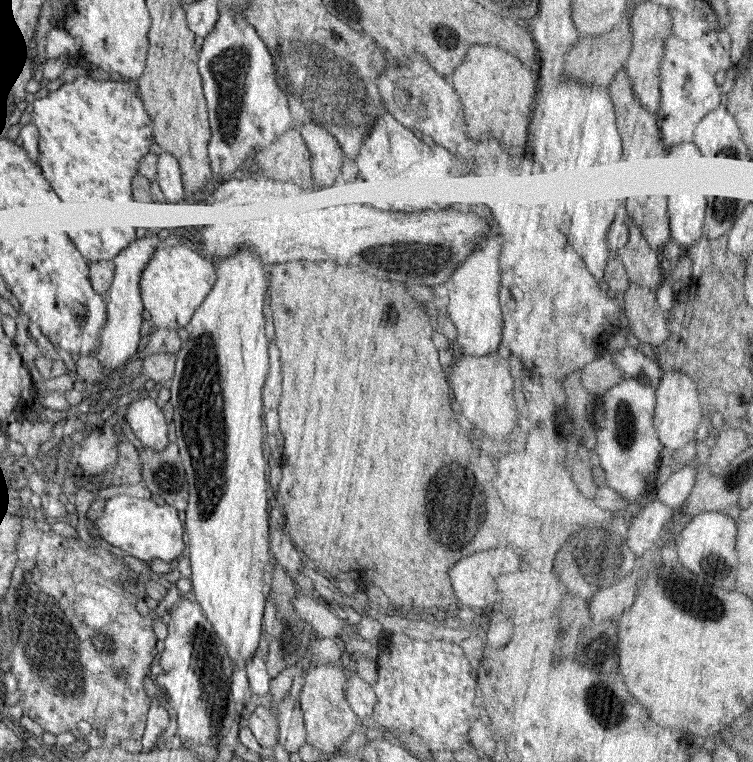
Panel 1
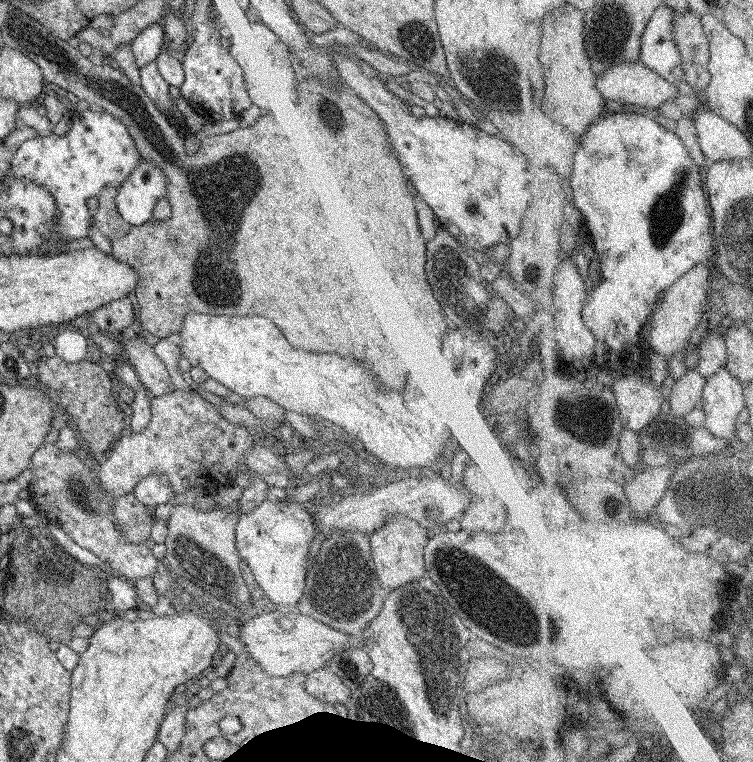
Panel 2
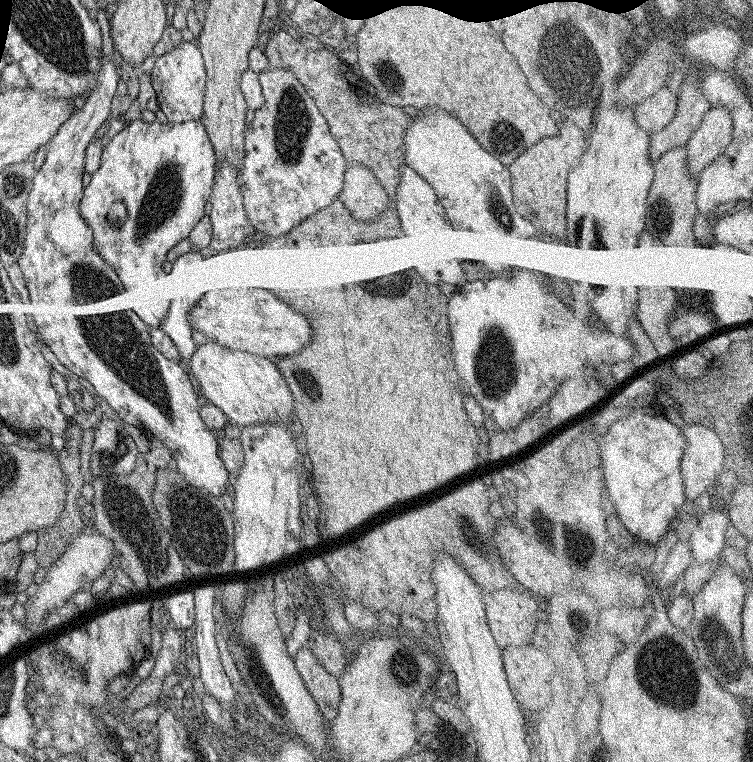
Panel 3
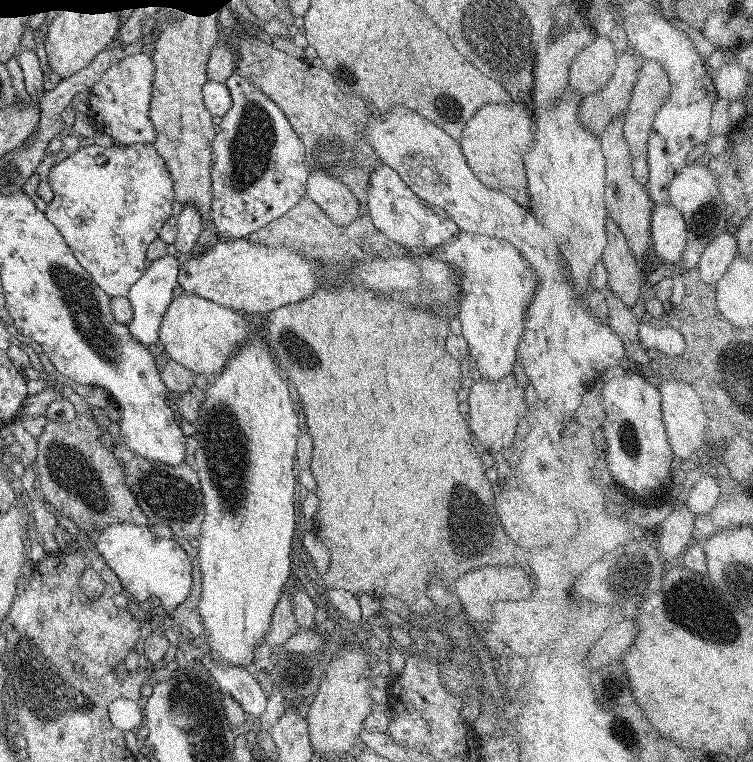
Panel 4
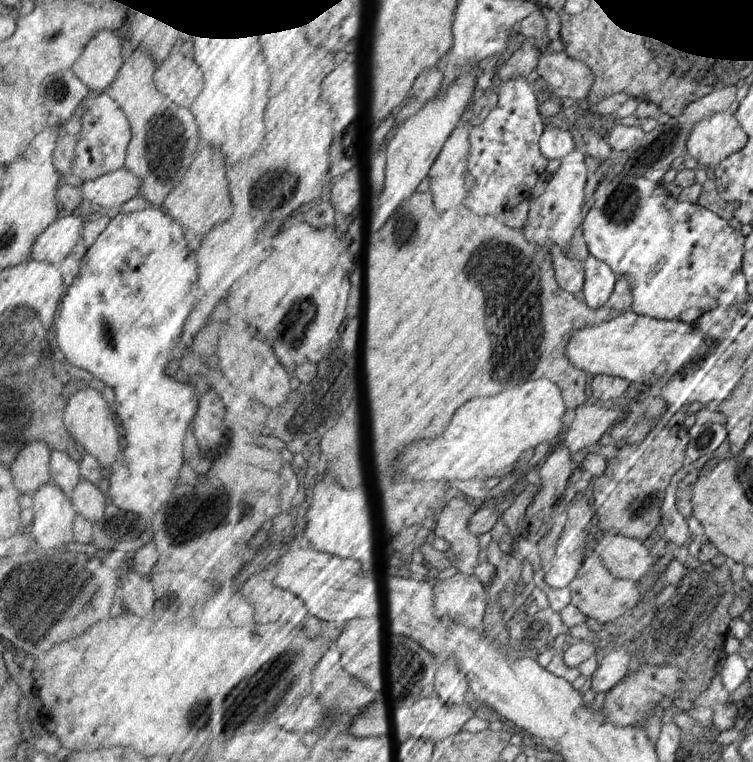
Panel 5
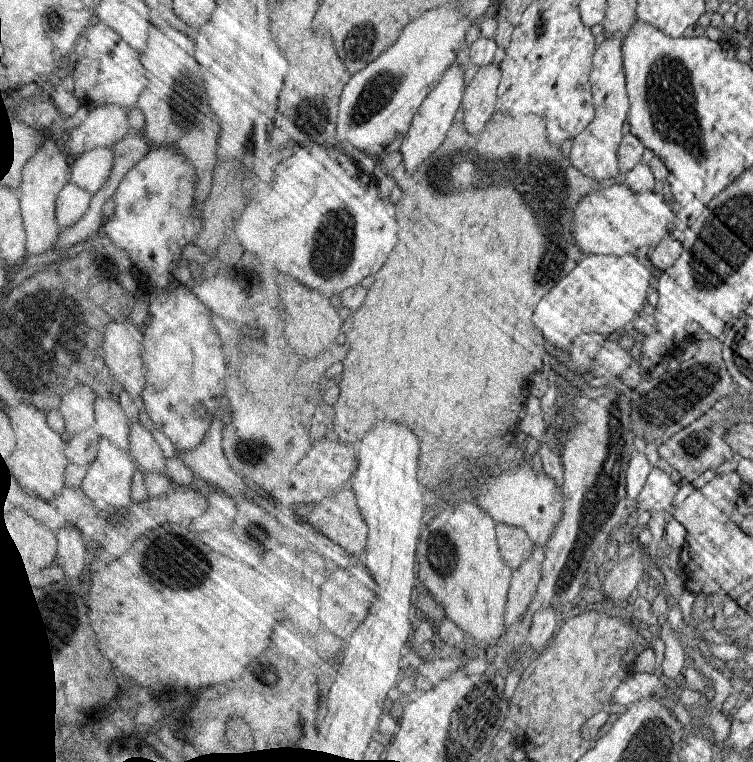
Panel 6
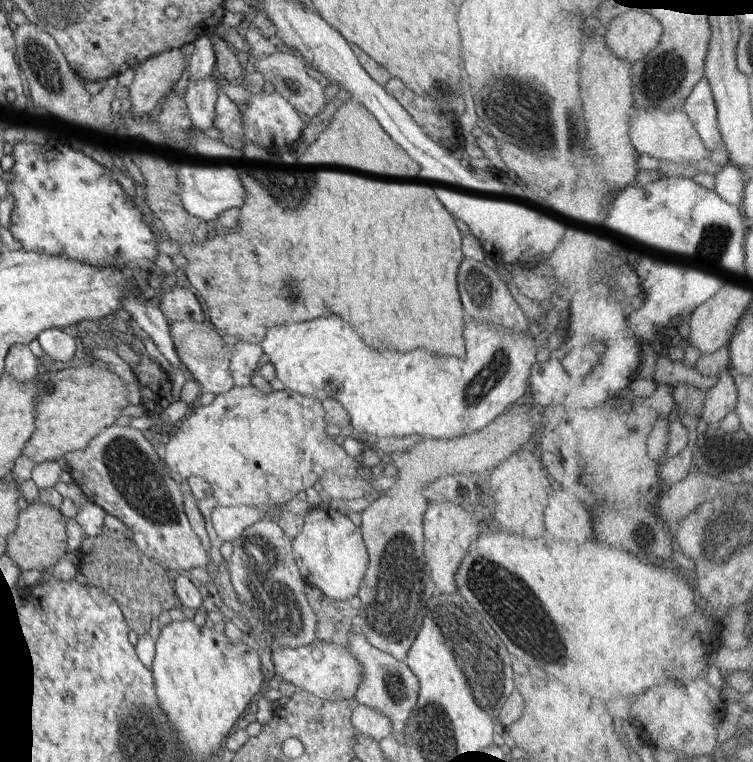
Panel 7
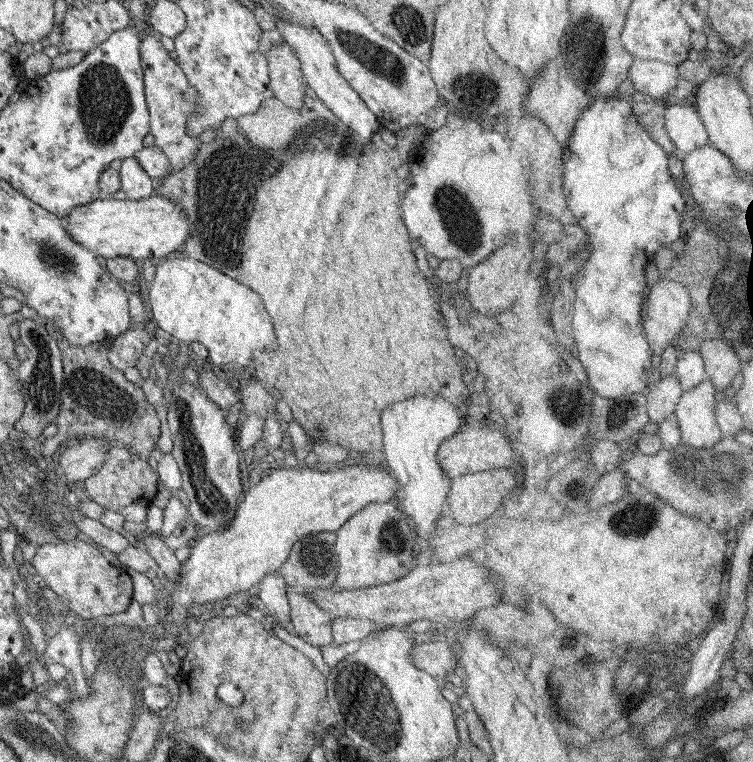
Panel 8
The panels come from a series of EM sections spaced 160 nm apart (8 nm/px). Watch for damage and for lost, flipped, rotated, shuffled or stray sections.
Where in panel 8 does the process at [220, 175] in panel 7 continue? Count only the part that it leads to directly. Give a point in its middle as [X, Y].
[137, 185]

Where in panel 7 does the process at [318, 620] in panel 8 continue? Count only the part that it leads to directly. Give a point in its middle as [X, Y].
[369, 722]

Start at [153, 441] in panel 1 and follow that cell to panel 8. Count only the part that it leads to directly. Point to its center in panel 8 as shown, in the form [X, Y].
[21, 244]

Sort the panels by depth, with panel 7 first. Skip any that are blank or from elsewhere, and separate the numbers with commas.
7, 2, 5, 8, 6, 3, 4, 1

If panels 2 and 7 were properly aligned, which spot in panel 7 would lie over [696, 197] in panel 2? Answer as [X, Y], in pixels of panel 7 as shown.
[734, 259]

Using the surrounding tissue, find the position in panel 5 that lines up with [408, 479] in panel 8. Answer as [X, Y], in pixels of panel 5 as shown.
[357, 592]

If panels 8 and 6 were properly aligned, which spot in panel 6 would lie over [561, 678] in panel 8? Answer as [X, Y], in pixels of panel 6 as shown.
[288, 716]

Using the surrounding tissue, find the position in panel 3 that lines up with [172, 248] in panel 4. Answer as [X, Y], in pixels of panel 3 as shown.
[195, 250]

